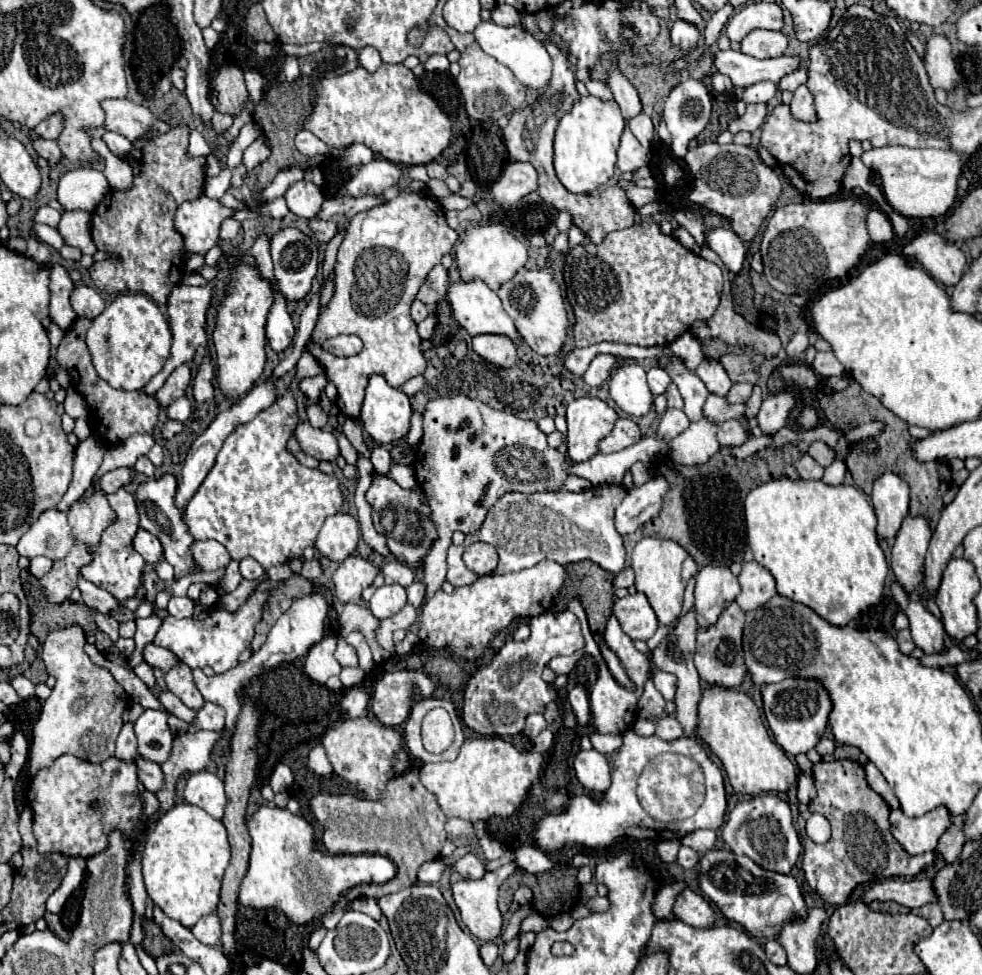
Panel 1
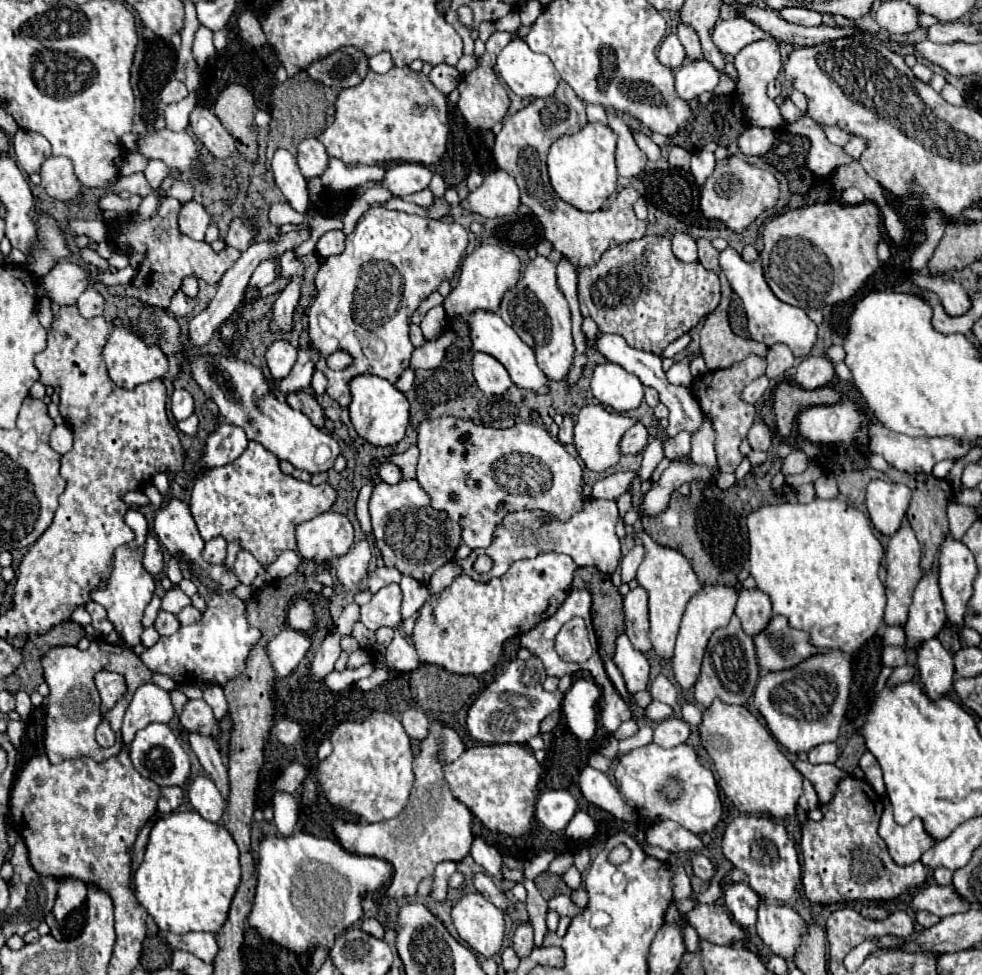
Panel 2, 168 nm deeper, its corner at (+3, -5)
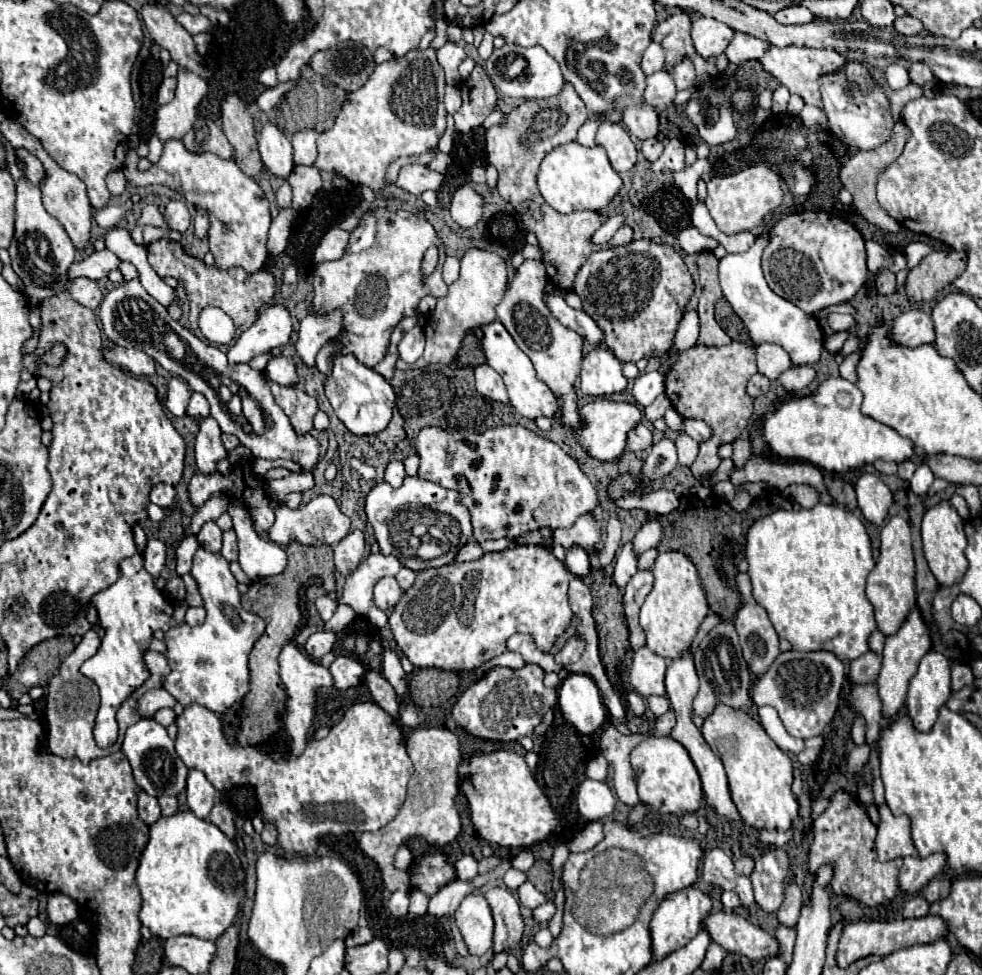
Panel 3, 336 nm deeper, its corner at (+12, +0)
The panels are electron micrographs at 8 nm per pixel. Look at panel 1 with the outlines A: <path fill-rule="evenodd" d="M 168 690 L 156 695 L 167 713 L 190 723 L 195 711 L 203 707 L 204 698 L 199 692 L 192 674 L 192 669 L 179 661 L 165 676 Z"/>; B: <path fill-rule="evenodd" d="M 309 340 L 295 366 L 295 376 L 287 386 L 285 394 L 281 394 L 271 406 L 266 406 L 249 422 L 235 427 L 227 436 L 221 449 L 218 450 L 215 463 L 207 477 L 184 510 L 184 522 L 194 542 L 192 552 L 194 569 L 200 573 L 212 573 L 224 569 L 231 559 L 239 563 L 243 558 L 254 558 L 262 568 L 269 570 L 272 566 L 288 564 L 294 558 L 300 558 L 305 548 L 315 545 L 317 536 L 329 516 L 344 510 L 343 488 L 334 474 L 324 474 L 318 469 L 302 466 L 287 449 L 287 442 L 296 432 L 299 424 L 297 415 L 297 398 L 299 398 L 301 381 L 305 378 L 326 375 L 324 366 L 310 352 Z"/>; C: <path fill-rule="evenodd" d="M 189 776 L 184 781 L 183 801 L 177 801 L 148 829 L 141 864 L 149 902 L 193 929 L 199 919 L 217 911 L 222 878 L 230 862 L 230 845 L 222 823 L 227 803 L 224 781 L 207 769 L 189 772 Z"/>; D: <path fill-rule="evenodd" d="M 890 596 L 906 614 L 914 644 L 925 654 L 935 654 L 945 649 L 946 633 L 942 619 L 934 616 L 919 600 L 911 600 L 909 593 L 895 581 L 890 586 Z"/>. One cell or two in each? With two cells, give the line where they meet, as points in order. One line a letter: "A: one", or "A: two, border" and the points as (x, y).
A: two, border (168, 690), (181, 700), (194, 711)
B: two, border (194, 541), (210, 538), (217, 539), (227, 549), (231, 558)
C: two, border (182, 801), (202, 807), (221, 821)
D: one

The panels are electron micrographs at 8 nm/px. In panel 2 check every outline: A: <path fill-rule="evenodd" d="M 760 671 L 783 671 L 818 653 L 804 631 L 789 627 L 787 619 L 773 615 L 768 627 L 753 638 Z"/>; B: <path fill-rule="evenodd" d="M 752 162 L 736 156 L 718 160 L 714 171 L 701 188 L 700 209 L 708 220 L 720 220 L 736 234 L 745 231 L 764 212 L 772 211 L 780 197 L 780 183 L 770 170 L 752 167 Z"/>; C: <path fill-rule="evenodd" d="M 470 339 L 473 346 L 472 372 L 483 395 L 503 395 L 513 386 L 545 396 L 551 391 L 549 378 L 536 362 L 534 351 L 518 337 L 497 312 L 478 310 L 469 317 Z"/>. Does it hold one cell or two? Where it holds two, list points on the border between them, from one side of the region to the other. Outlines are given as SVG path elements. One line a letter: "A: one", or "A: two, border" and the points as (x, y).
A: one
B: one
C: two, border (472, 351), (479, 350), (491, 355), (505, 369), (513, 385)

